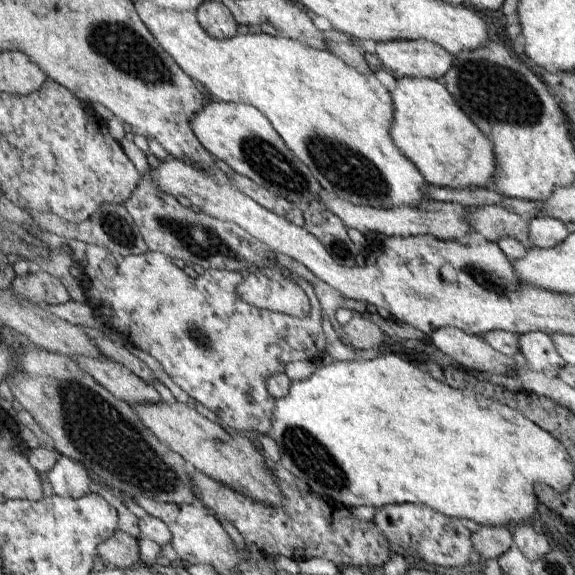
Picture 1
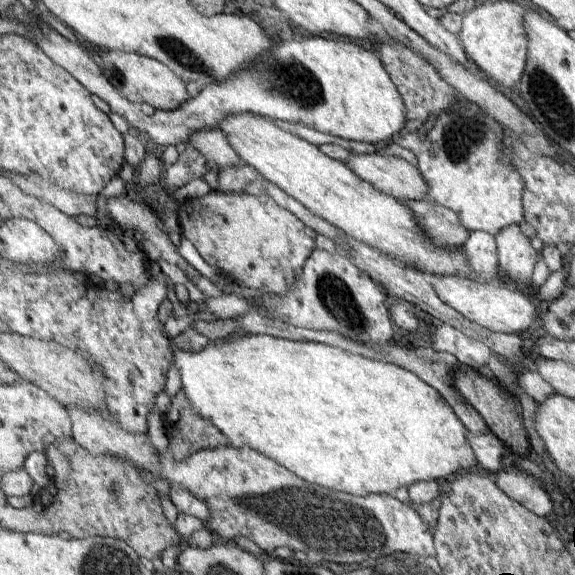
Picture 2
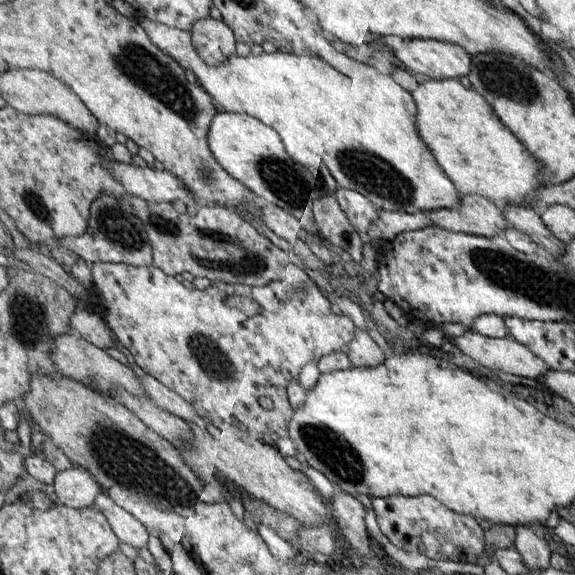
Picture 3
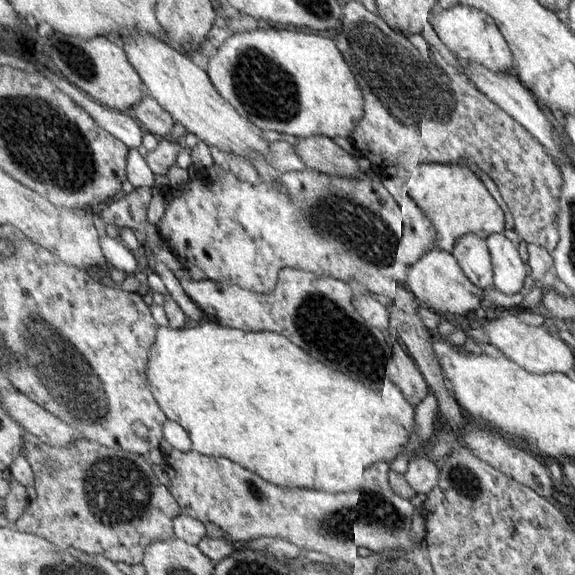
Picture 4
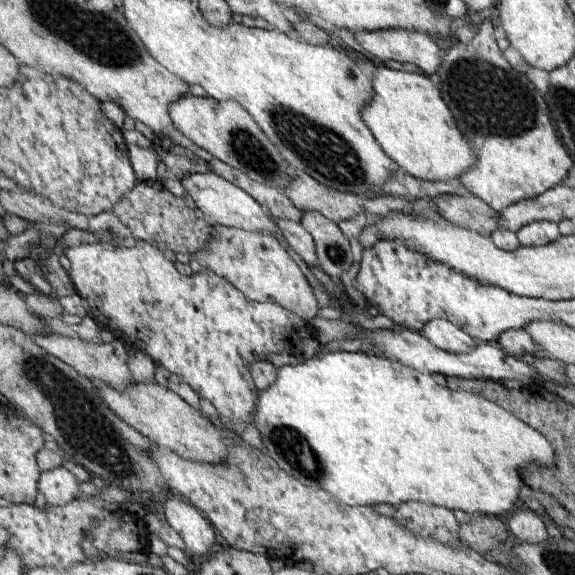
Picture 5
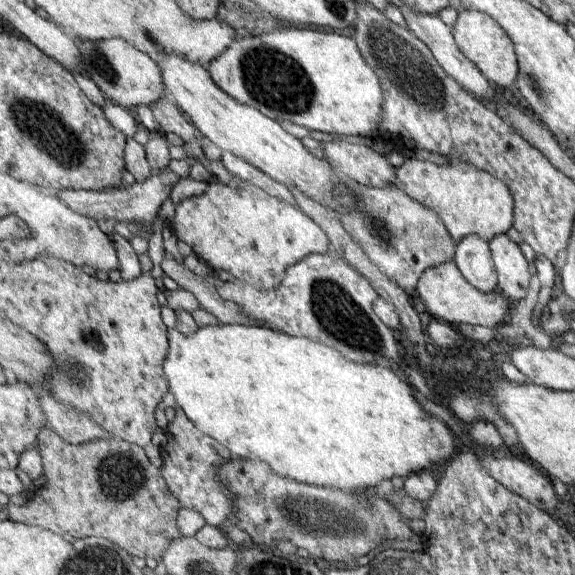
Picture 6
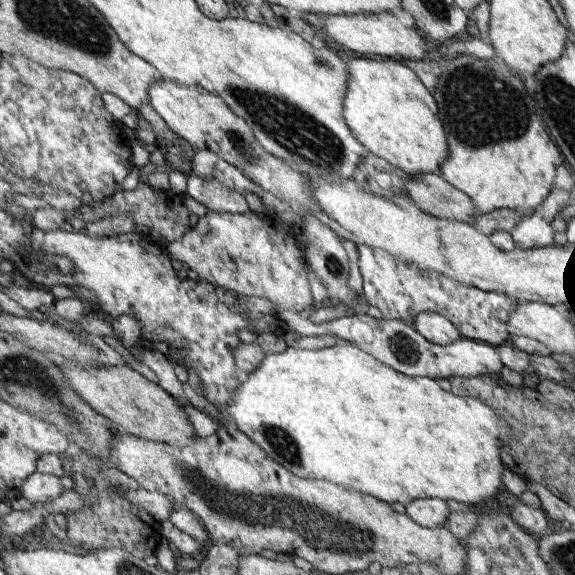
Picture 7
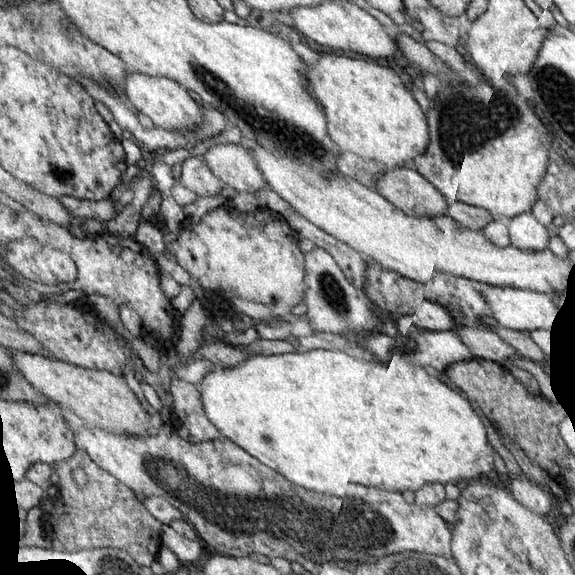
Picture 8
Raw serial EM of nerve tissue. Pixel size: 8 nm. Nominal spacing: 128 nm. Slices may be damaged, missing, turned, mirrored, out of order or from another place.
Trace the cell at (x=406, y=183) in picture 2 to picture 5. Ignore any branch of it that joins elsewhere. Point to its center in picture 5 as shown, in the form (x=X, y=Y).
(x=470, y=212)

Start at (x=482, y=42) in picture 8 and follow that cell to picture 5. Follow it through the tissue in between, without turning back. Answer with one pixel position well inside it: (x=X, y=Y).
(x=538, y=21)

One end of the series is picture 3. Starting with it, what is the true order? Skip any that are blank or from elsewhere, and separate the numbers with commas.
3, 1, 5, 7, 8, 2, 6, 4

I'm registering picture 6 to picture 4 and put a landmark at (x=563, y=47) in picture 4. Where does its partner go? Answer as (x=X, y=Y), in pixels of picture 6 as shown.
(x=562, y=56)

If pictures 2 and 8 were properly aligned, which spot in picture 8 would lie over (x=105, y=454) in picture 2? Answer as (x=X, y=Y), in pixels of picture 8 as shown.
(x=101, y=462)

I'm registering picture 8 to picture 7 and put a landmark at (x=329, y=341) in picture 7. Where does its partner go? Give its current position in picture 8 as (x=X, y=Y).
(x=325, y=349)

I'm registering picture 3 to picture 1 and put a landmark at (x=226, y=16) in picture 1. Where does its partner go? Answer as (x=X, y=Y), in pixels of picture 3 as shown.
(x=223, y=25)

